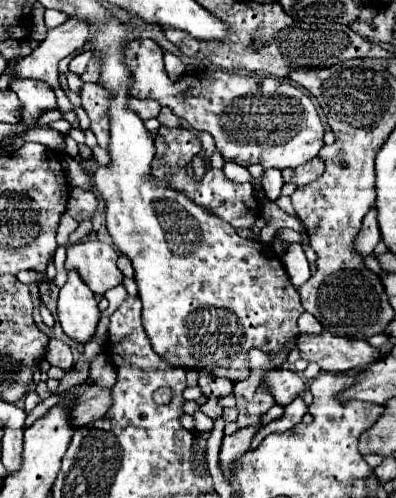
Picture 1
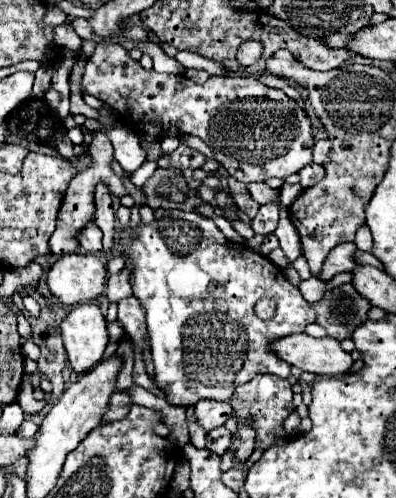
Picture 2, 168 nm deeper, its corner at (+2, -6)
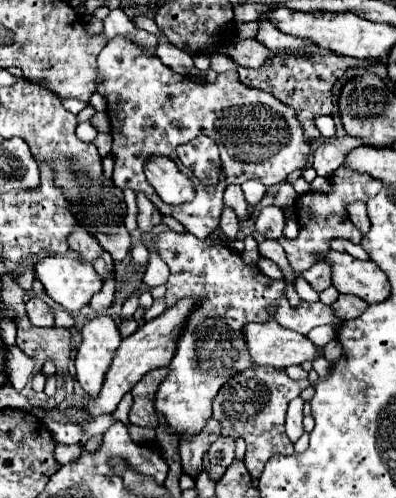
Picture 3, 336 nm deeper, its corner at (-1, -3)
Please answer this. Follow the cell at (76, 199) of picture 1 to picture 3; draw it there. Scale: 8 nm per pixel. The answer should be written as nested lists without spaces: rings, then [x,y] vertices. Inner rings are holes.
[[[103,251],[101,255],[99,255],[99,259],[95,259],[93,261],[93,267],[99,271],[99,275],[105,279],[107,275],[109,275],[109,271],[113,269],[113,259],[111,259],[111,255],[107,253],[107,251]]]

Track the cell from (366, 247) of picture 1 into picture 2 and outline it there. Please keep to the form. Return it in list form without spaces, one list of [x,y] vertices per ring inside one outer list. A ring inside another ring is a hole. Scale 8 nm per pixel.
[[[350,242],[350,244],[344,244],[344,246],[336,246],[336,248],[328,254],[328,258],[324,260],[324,266],[322,266],[318,278],[324,280],[324,282],[328,282],[328,280],[332,280],[336,274],[340,274],[340,272],[350,272],[350,270],[356,266],[356,262],[352,260],[352,256],[354,256],[356,250],[358,250],[358,248],[356,248],[356,244],[352,244],[352,242]]]

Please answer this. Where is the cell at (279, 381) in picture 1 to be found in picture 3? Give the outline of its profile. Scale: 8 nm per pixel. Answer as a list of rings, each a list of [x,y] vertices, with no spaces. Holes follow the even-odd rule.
[[[253,367],[245,373],[235,375],[223,385],[213,401],[213,417],[221,423],[221,435],[241,437],[247,443],[245,467],[253,477],[263,473],[265,463],[275,453],[291,455],[293,443],[285,433],[285,411],[291,399],[299,397],[299,393],[307,387],[307,381],[293,381],[285,375],[283,369],[271,367]]]

